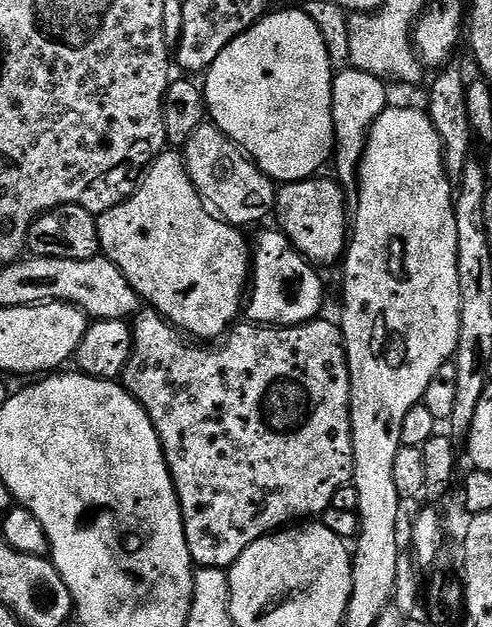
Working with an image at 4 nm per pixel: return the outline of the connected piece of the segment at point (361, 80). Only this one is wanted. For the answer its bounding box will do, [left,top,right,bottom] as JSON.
[332,68,388,186]

